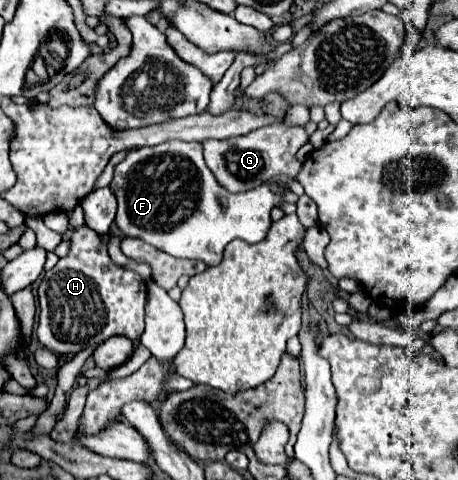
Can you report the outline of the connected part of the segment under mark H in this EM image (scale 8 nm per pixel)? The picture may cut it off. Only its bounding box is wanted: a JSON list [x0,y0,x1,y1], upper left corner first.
[36,226,146,354]

